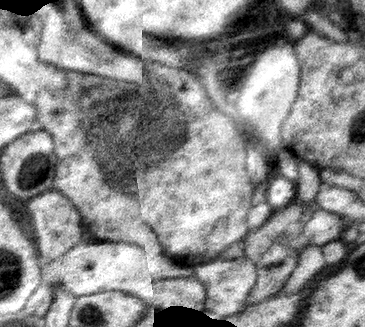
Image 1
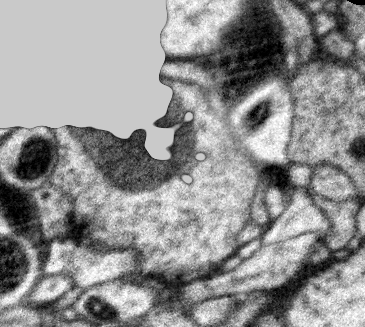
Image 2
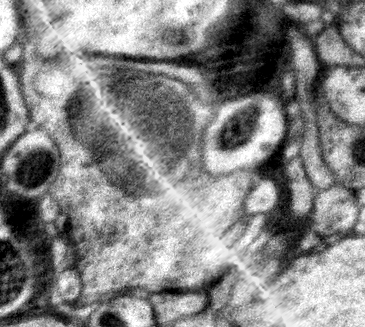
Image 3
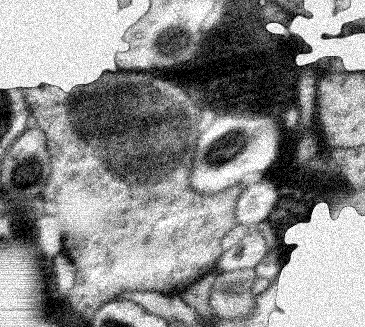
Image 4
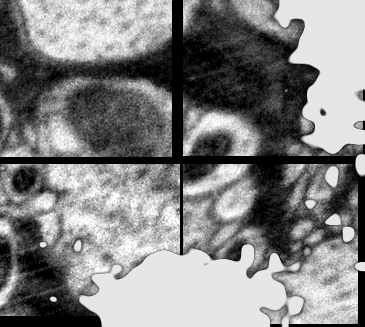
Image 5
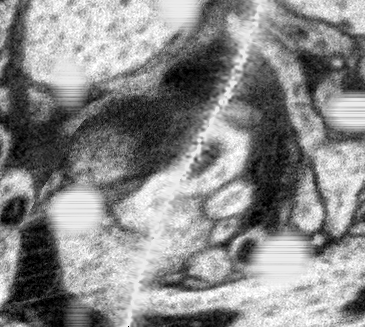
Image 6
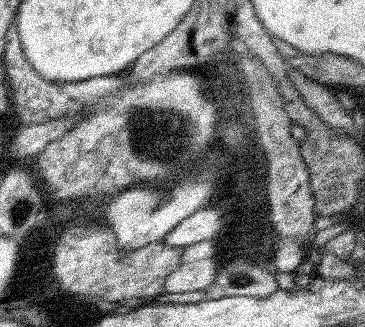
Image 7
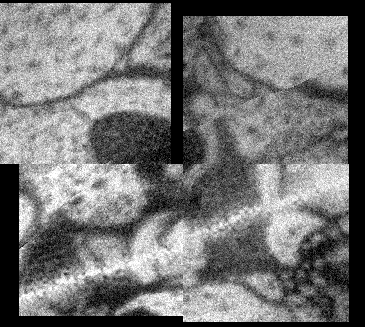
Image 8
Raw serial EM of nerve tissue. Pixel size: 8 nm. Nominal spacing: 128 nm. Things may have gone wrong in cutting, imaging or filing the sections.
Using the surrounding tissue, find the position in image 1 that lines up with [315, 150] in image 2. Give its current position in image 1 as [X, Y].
[316, 138]

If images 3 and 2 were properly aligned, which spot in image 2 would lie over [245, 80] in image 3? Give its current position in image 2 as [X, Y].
[249, 85]

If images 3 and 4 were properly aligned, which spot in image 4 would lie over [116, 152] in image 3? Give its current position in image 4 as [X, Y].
[111, 148]

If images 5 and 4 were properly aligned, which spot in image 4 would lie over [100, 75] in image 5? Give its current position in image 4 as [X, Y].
[115, 78]

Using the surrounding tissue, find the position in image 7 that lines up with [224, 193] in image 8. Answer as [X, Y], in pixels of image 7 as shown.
[238, 201]

